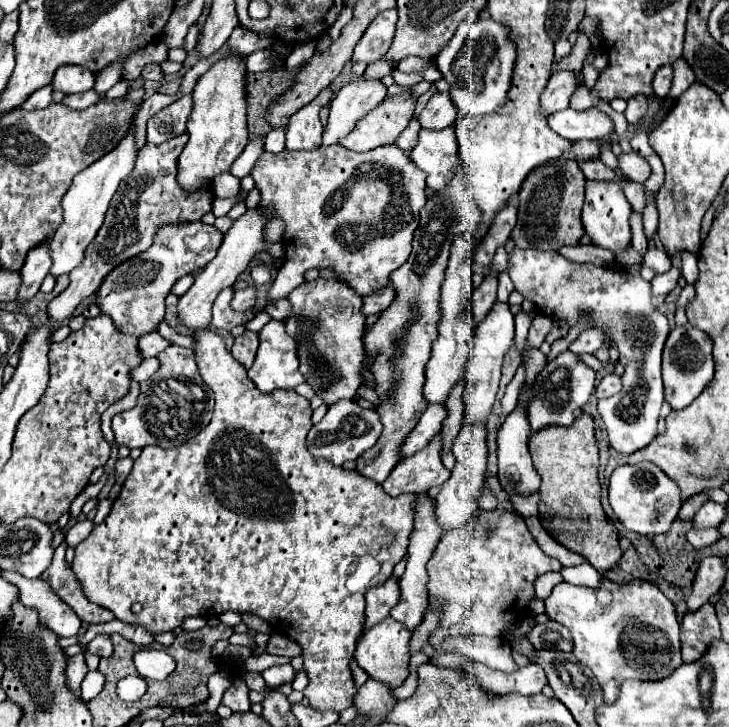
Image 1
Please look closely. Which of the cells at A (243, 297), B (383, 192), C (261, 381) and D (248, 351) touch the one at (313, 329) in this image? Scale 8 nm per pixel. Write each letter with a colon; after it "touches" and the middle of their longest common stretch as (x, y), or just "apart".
A: apart
B: touches (351, 287)
C: touches (296, 350)
D: apart

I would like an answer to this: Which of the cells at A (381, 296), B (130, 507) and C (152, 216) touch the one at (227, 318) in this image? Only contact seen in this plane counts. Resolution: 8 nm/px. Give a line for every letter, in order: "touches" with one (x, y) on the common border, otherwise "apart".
A: apart
B: touches (214, 328)
C: apart

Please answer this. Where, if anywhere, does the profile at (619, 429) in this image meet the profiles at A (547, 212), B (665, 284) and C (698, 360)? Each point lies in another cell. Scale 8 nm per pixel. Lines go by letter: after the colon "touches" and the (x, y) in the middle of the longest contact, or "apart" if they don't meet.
A: touches (536, 248)
B: touches (650, 291)
C: touches (660, 365)

